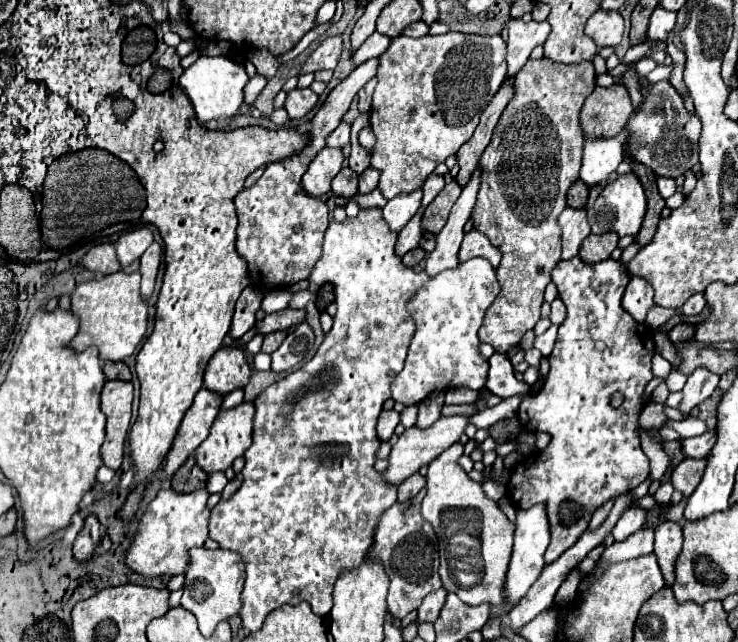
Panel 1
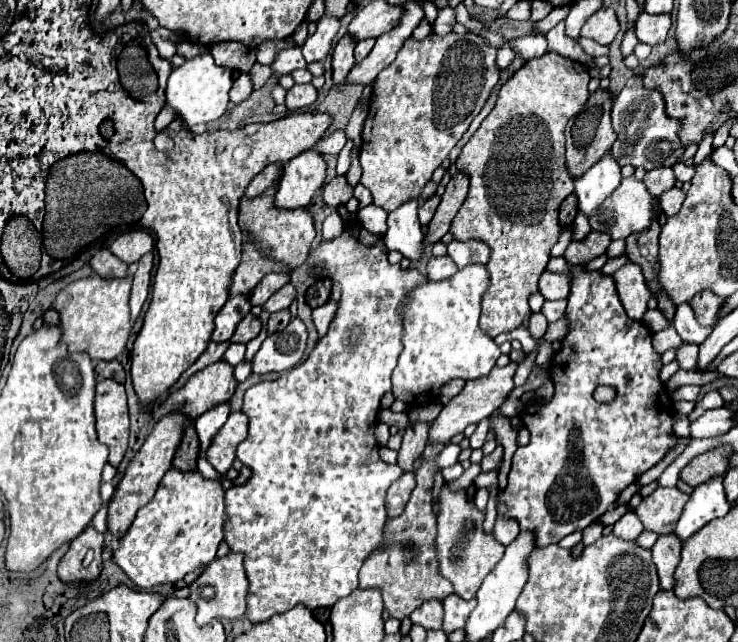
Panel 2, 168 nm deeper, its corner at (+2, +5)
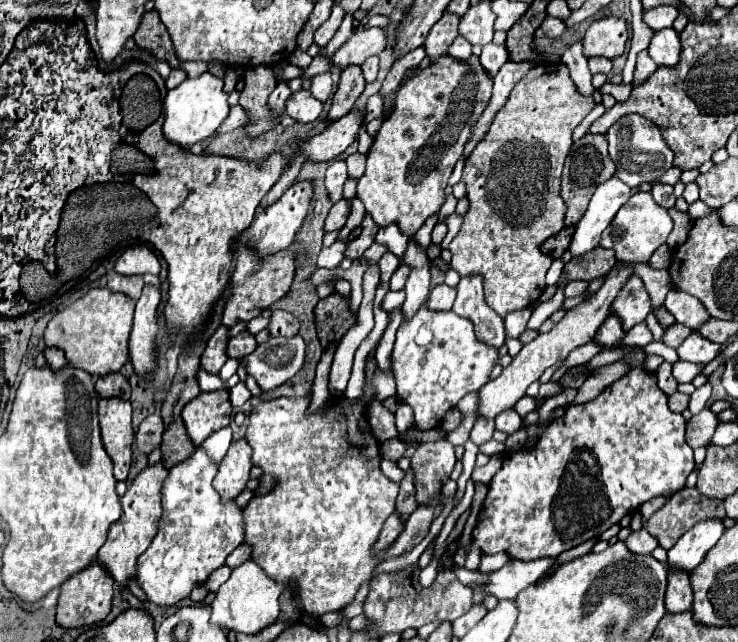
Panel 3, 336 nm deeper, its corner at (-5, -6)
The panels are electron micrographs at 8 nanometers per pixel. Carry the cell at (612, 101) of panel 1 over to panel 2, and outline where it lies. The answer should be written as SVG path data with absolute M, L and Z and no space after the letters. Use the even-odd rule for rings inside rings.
M597 90L595 94L589 96L585 108L581 110L581 114L573 116L565 128L565 136L567 136L567 152L565 152L565 166L569 168L573 178L583 176L591 164L595 164L597 160L601 160L601 156L605 156L613 142L617 140L617 134L611 128L611 94L609 90Z

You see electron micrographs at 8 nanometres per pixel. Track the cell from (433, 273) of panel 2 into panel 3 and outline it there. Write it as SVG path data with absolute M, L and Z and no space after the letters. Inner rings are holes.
M440 283L440 285L436 285L430 291L428 307L436 309L436 311L440 311L440 309L452 309L454 299L456 299L456 289L450 287L450 285L446 285L446 283Z

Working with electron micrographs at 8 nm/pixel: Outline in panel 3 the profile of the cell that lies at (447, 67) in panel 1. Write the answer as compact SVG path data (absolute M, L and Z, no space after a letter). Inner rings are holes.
M450 55L426 69L412 69L412 75L404 79L392 111L374 137L366 171L358 181L358 197L380 227L396 223L410 237L442 207L448 177L462 157L476 121L488 107L492 85L492 77L476 57L458 61Z

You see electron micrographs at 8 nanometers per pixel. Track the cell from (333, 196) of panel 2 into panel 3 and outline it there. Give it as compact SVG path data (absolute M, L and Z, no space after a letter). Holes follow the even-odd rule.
M340 199L338 203L332 205L328 217L326 217L326 225L324 229L326 231L336 231L336 229L342 229L346 219L348 219L348 213L350 213L350 203L348 199Z

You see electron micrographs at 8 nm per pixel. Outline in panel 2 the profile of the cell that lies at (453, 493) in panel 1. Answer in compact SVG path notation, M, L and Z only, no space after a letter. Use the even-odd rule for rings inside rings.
M447 486L439 494L439 516L437 516L437 554L441 564L441 574L455 586L455 594L465 600L475 598L483 578L501 560L505 546L499 544L491 534L483 532L485 514L479 512L473 500L465 492L451 492Z

